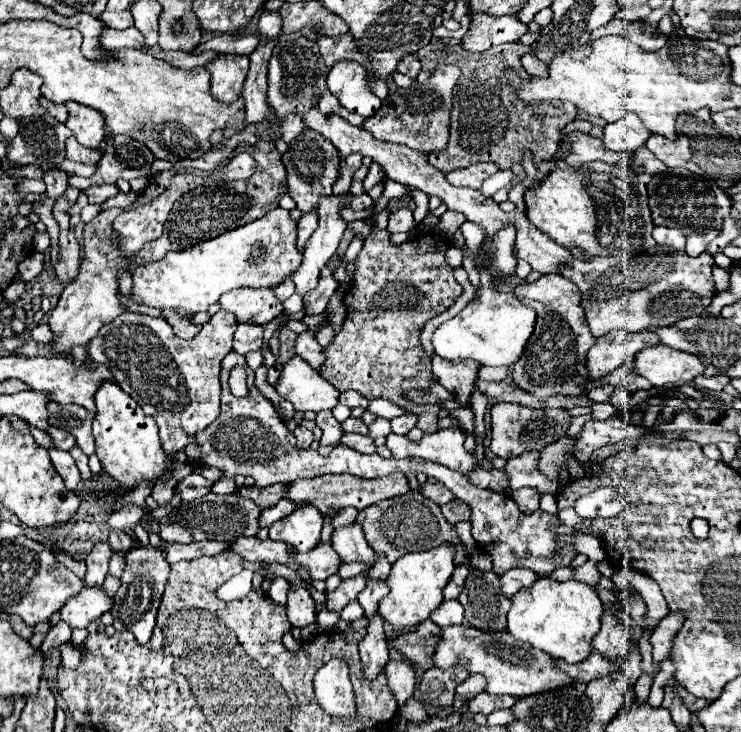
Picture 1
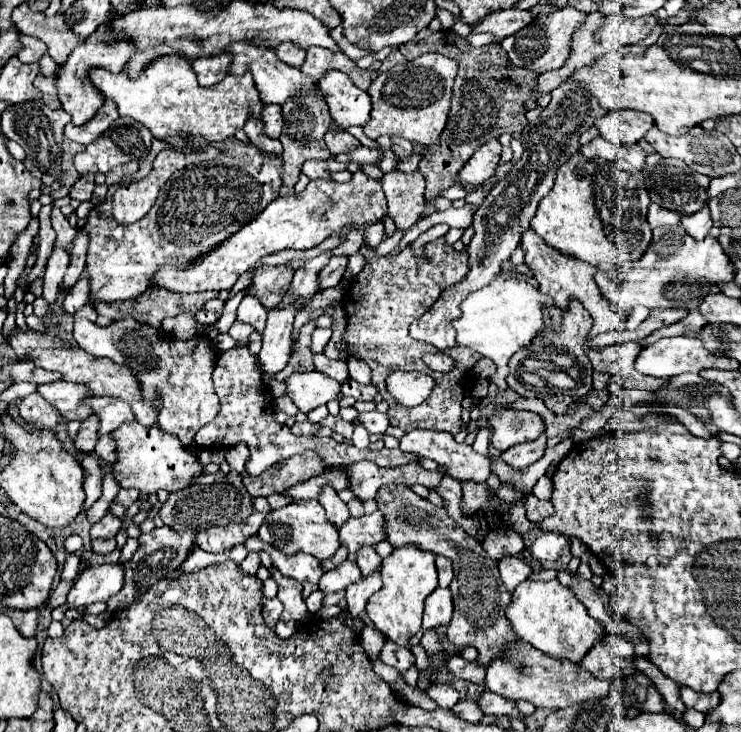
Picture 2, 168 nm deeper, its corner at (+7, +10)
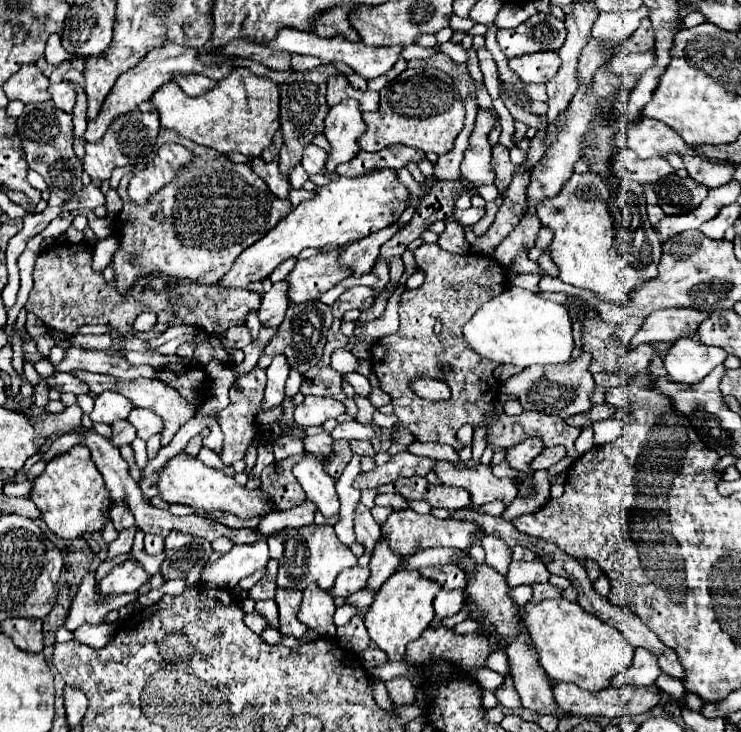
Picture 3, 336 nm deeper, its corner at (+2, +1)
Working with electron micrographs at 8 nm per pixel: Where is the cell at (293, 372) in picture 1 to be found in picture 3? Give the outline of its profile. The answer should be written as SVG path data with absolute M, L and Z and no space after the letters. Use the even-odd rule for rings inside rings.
M306 395L304 403L294 409L294 421L300 427L322 425L326 419L336 419L344 413L344 405L332 397Z

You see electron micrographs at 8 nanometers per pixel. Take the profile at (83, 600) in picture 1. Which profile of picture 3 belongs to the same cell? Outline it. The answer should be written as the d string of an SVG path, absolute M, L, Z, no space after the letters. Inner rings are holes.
M130 557L128 561L116 565L102 581L100 591L102 593L132 593L138 591L144 583L148 583L152 575L144 571L144 567Z

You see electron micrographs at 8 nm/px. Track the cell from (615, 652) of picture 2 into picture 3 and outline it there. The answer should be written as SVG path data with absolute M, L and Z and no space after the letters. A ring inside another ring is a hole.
M636 649L632 667L628 671L620 673L618 677L614 677L612 685L614 687L622 687L626 683L632 683L632 685L650 685L650 683L654 683L658 679L660 673L662 671L658 667L656 655L652 655L646 649Z

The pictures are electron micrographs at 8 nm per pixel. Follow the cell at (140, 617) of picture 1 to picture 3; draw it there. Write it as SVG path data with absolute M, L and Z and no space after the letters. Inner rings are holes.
M176 531L166 537L164 553L166 559L160 567L162 577L184 579L190 581L190 585L196 585L200 581L202 567L206 565L208 555L212 553L212 545L202 537Z

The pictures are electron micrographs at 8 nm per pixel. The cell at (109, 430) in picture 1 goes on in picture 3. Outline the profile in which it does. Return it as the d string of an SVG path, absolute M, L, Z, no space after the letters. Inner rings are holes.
M178 453L176 457L172 457L166 467L160 473L160 497L168 503L184 503L194 507L196 511L226 511L232 513L244 521L254 519L254 517L264 517L266 513L274 511L272 507L272 499L262 491L262 489L246 489L240 487L234 477L224 475L218 469L206 467L202 461L186 455L186 453Z

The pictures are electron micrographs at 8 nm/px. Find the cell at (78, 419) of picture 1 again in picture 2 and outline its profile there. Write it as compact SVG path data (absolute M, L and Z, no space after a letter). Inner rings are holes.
M89 398L87 406L91 406L93 414L99 418L99 438L109 434L111 430L115 430L115 426L121 426L123 422L133 422L131 408L127 406L127 402L121 402L119 398Z

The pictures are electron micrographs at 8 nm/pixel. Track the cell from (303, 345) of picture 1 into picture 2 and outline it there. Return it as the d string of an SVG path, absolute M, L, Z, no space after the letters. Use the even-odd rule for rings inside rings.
M313 354L313 362L315 362L317 372L323 372L337 382L345 382L349 378L347 362L343 362L343 360L329 360L323 354Z

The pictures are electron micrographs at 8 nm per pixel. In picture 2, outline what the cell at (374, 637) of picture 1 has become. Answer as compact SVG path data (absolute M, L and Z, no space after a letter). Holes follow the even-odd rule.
M375 572L373 576L369 576L367 580L359 580L355 584L351 584L347 588L347 612L355 618L355 620L361 620L361 614L365 612L365 606L367 606L367 600L373 592L377 592L381 588L381 576L379 572Z

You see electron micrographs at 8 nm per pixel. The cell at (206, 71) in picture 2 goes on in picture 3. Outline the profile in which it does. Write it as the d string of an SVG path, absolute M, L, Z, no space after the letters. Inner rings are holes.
M174 75L172 81L186 93L186 95L202 95L210 89L214 89L216 81L214 79L208 79L206 75Z

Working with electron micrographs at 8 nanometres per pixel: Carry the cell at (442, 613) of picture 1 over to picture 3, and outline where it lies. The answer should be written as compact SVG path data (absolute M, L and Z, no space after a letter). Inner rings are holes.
M454 589L454 591L440 591L434 599L434 611L438 617L450 617L458 613L464 607L464 589Z

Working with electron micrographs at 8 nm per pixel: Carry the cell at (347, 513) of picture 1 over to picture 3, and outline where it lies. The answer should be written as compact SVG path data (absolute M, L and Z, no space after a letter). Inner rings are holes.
M358 503L354 511L354 531L356 531L358 543L362 543L368 553L374 551L376 539L380 537L380 525L374 521L370 509L362 503Z

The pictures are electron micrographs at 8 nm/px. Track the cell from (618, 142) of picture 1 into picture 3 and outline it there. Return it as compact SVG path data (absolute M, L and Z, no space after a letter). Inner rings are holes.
M644 117L640 123L624 127L624 135L626 135L626 147L638 153L640 159L664 157L668 153L678 157L698 155L706 159L704 153L698 153L694 147L688 147L670 127L654 119Z

